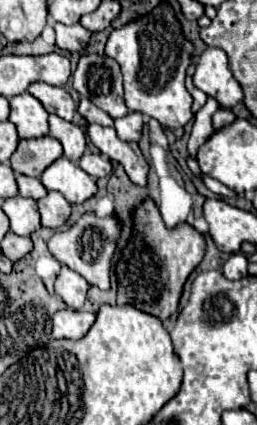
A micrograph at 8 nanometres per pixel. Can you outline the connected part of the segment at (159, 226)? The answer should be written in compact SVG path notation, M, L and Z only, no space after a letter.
M145 201L133 215L135 233L131 243L123 249L117 263L117 305L135 305L143 313L151 313L159 319L169 319L177 307L183 293L183 285L201 263L205 255L205 239L191 225L183 223L175 229L167 229L153 201Z

